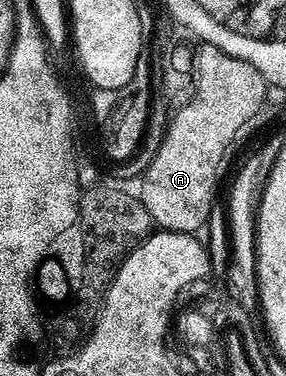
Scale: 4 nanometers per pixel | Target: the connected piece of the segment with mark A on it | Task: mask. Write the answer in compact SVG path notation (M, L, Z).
M202 44L197 49L194 58L194 74L196 90L192 102L177 109L170 120L170 129L162 136L162 141L153 149L147 166L147 181L145 191L141 197L142 205L148 210L151 221L159 229L167 232L197 233L198 227L205 225L210 218L216 200L210 197L210 192L220 192L218 175L222 172L222 163L226 160L226 151L235 143L235 133L239 127L256 110L260 109L260 102L265 98L267 88L266 79L248 62L240 58L232 58L232 54L224 54L211 44Z

